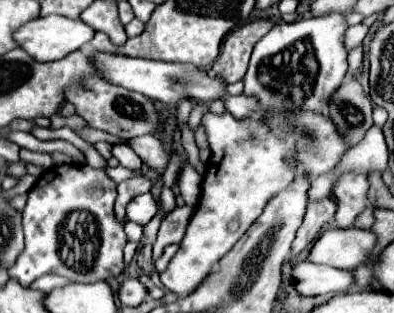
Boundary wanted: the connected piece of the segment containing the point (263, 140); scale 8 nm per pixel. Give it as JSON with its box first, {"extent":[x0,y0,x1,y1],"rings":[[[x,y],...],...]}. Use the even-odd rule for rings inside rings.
{"extent":[161,111,295,297],"rings":[[[261,111],[245,121],[237,121],[229,113],[221,117],[205,113],[201,119],[213,157],[207,161],[203,195],[187,225],[181,247],[167,271],[161,273],[161,283],[179,297],[189,295],[213,271],[213,265],[217,265],[263,213],[269,199],[295,179],[295,167],[285,161],[293,153],[293,143],[269,135],[269,127],[261,119]]]}

